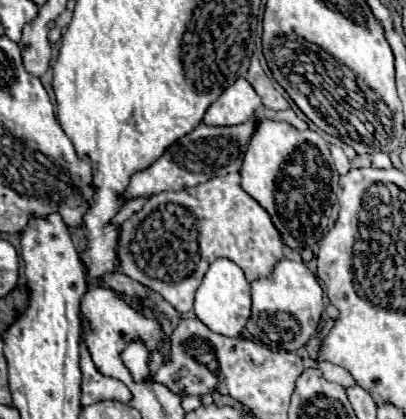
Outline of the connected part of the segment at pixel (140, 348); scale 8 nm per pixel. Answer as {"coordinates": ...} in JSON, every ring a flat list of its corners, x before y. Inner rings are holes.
{"coordinates":[[140,339,130,341,130,345,126,345,126,349,120,353,120,359,136,383,146,381,146,377,150,375,150,371,148,371,150,349,144,345,144,341,140,341]]}

